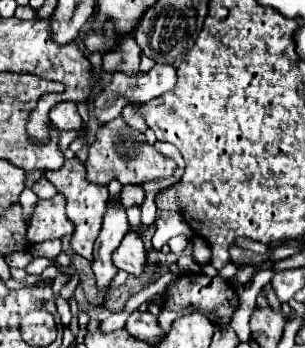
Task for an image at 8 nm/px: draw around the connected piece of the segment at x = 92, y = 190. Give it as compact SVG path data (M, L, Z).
M77 157L67 159L65 165L61 169L57 169L57 171L43 171L43 175L67 199L67 215L75 223L75 233L73 233L73 239L71 239L71 245L73 245L75 253L79 253L81 257L93 261L93 245L95 245L95 239L97 239L99 229L101 229L101 215L105 213L105 201L109 199L109 189L105 185L89 183L85 179L85 165Z

